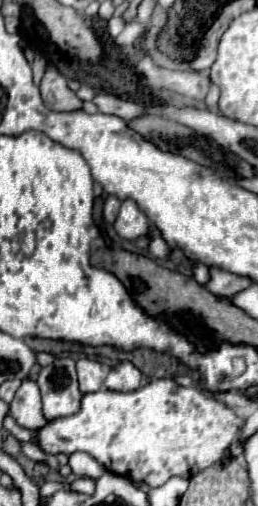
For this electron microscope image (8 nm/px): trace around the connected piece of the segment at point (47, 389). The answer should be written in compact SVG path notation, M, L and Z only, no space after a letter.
M56 358L38 372L36 384L42 394L42 412L46 420L76 414L82 392L78 388L76 366L72 358Z

